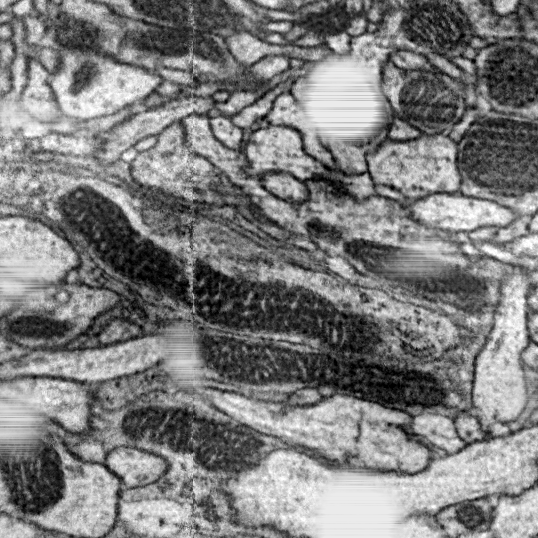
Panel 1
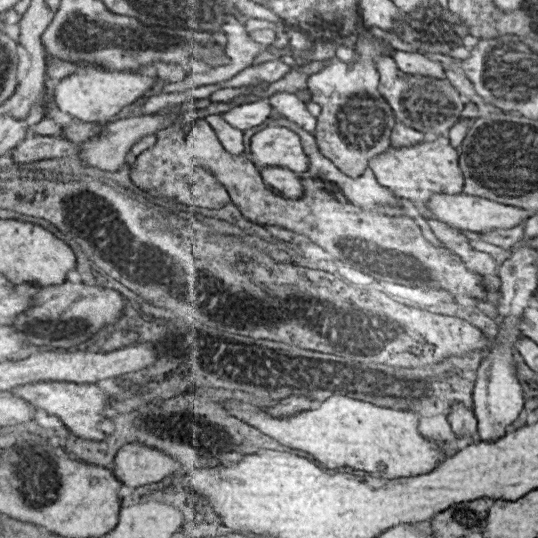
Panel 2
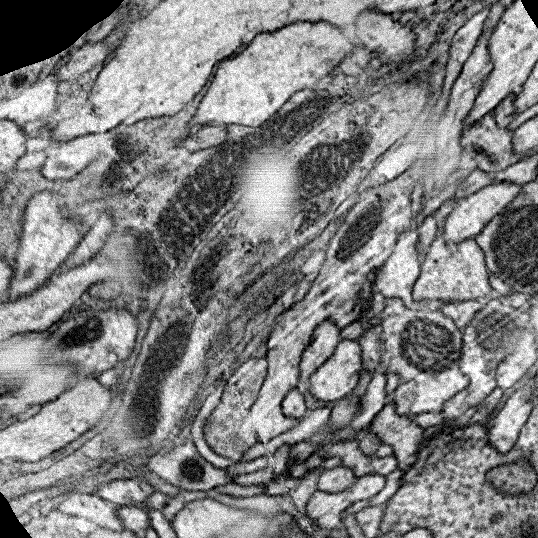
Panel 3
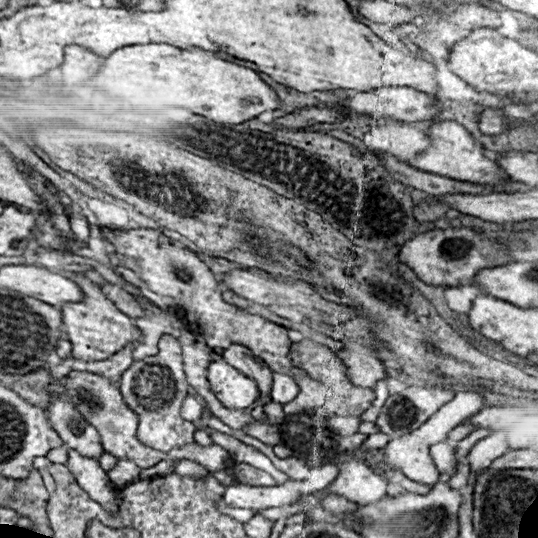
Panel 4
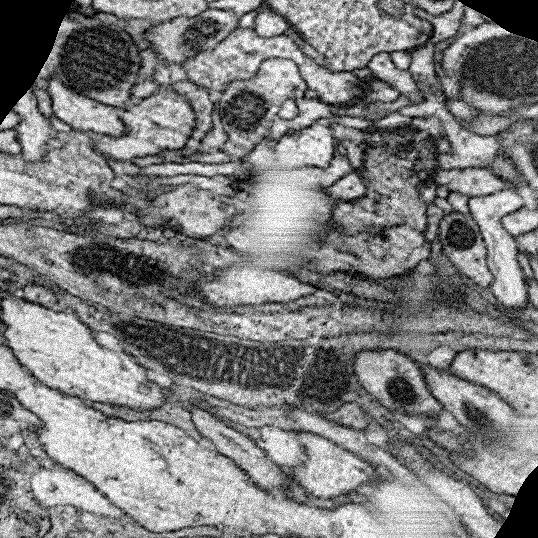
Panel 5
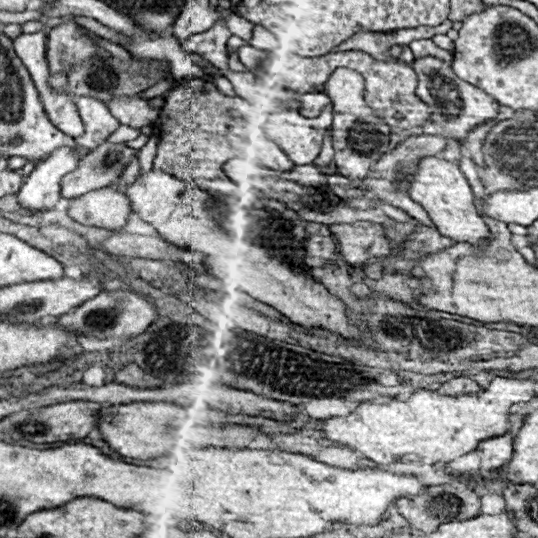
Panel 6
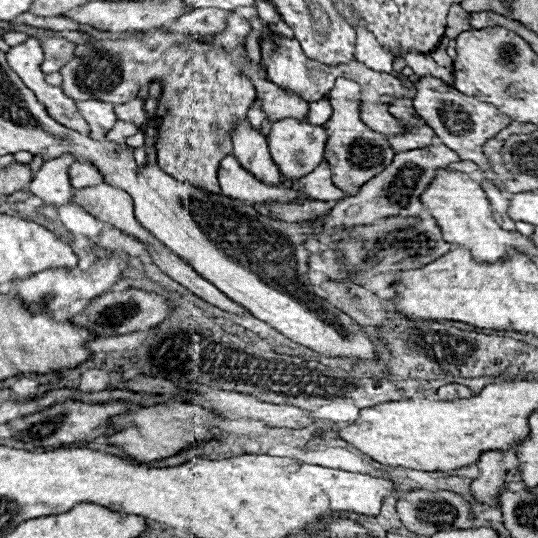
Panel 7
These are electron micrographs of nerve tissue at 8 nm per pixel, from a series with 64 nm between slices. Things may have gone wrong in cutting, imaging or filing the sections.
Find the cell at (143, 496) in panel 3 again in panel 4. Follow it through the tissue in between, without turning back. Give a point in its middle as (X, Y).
(492, 417)

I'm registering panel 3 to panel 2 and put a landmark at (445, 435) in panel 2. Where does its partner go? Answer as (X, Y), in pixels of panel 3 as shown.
(329, 49)

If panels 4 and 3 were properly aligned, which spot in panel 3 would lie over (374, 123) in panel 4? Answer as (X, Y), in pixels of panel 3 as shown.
(118, 164)

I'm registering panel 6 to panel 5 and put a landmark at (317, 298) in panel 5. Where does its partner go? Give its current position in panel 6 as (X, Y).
(213, 280)

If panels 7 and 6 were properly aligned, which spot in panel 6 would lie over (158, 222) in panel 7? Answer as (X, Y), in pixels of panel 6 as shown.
(158, 219)

